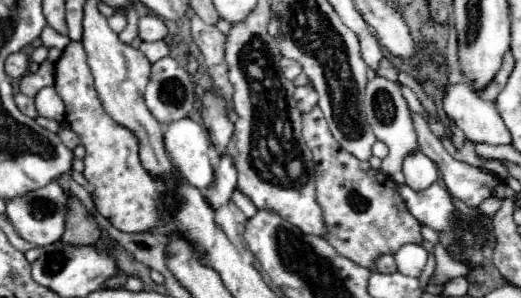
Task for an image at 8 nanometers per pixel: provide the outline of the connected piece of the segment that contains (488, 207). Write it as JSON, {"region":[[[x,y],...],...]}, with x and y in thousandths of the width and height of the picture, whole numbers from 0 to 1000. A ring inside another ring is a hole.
{"region":[[[944,658],[944,664],[929,671],[929,678],[917,691],[917,711],[921,711],[921,718],[929,718],[929,725],[948,725],[948,718],[952,718],[952,705],[964,691],[964,678],[967,678],[967,664]]]}

